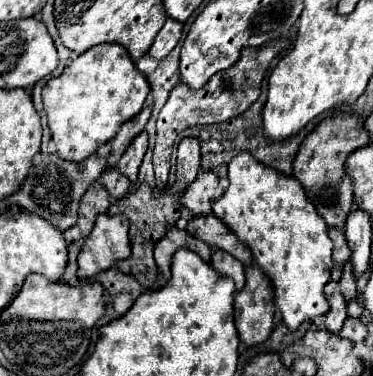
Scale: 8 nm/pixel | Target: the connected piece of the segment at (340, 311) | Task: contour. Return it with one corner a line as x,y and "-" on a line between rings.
330,286
334,290
326,290
326,298
330,302
330,310
324,316
324,326
328,332
338,334
344,320
346,320
346,300
342,298
342,292
336,286

